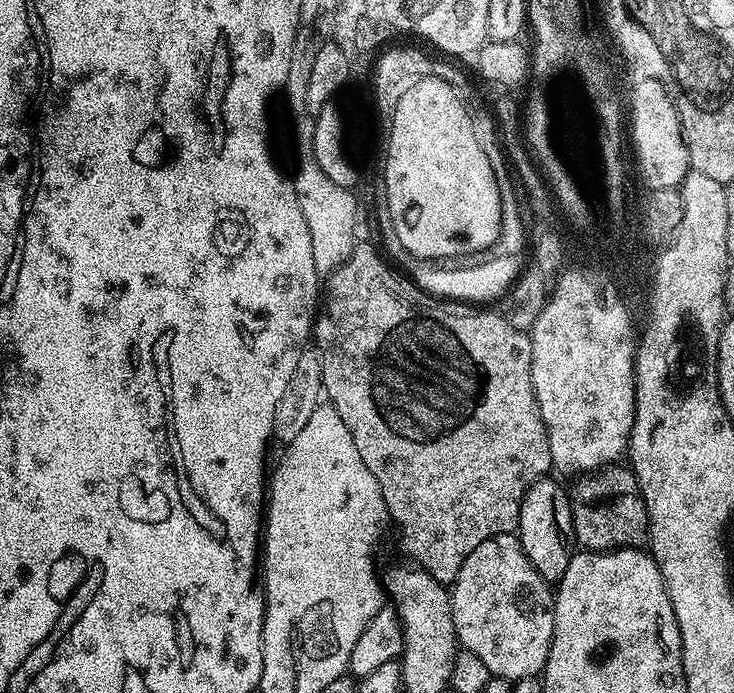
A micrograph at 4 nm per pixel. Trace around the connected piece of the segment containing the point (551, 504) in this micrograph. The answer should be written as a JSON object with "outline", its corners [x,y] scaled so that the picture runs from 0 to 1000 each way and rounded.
{"outline":[[[737,690],[722,700],[711,724],[706,772],[717,805],[722,805],[722,817],[728,817],[728,823],[733,823],[733,828],[748,844],[762,844],[786,789],[777,716],[771,704],[756,698],[752,690]]]}

